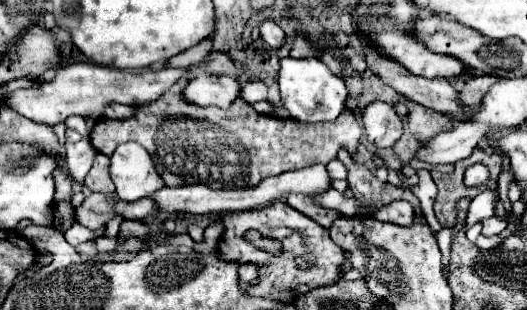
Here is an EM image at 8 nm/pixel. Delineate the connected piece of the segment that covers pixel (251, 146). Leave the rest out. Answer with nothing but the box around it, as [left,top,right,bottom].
[90,79,362,189]

